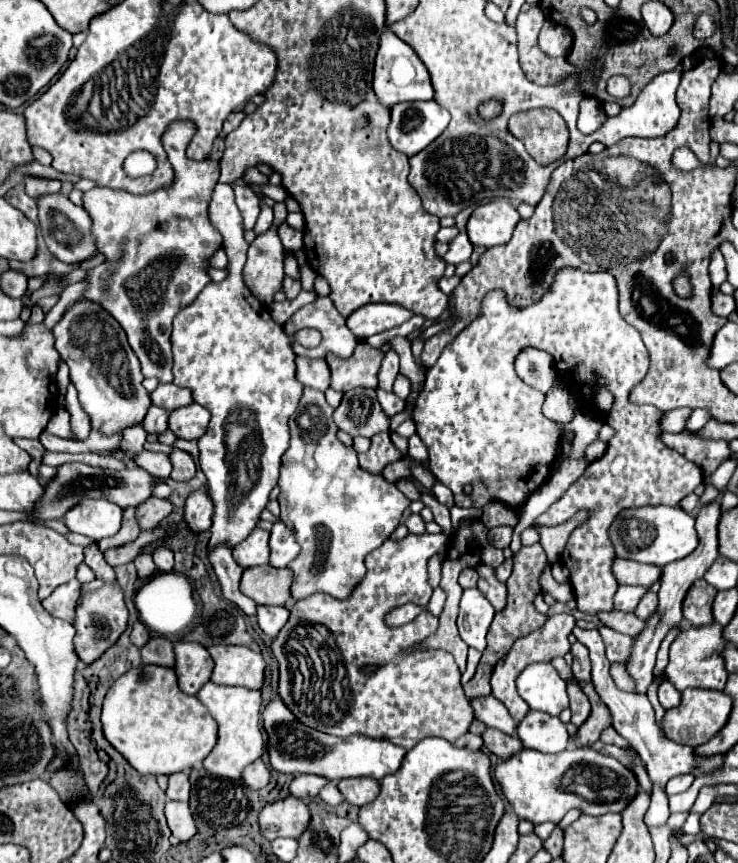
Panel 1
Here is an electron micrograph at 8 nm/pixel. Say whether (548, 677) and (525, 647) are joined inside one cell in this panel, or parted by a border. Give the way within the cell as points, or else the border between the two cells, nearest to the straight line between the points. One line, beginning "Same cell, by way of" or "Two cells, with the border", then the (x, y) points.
Two cells, with the border (530, 710), (529, 704), (519, 695), (516, 684), (519, 675), (529, 665), (538, 662), (551, 662), (553, 667), (556, 667), (559, 675), (567, 681)

